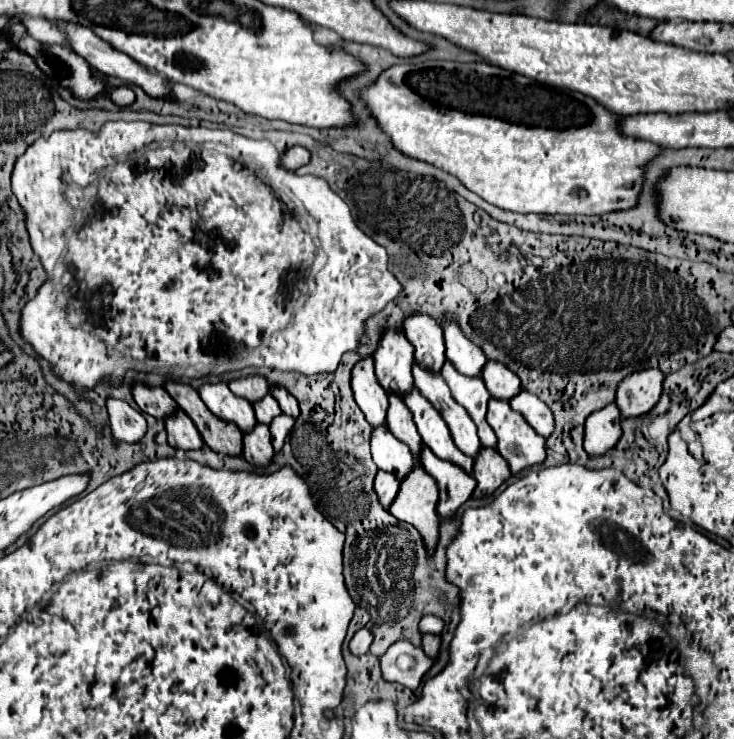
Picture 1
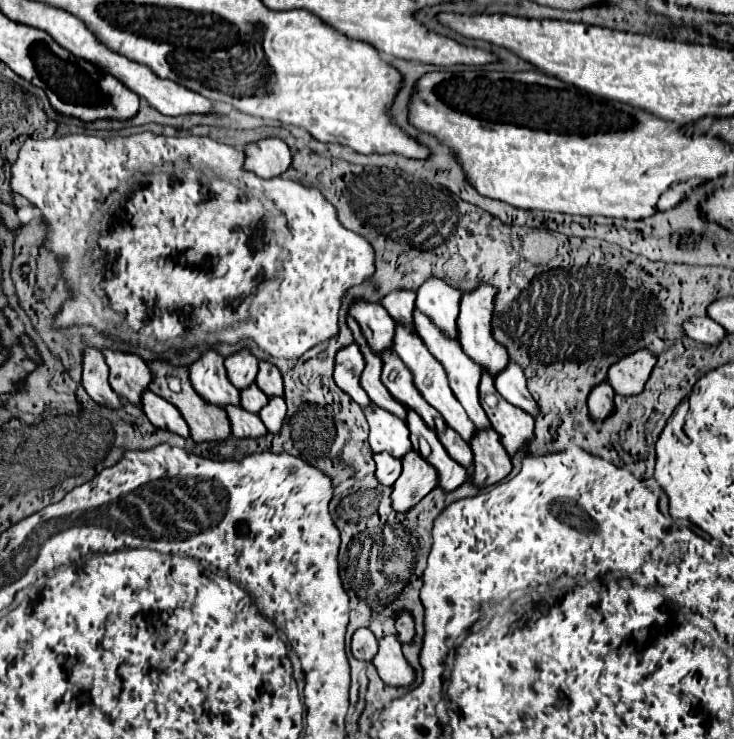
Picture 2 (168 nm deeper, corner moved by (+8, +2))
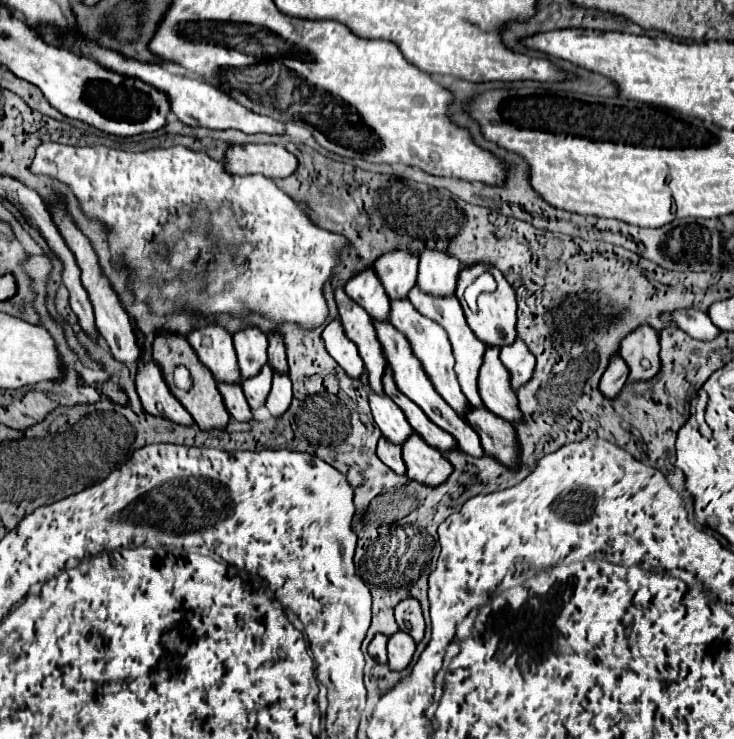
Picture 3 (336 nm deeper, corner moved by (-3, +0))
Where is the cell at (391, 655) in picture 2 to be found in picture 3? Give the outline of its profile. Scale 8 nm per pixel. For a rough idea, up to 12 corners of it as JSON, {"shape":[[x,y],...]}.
{"shape":[[406,632],[388,640],[388,666],[402,672],[416,652]]}

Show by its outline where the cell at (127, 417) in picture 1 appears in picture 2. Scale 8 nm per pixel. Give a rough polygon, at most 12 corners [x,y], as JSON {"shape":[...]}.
{"shape":[[83,348],[83,388],[101,406],[121,408],[103,354]]}

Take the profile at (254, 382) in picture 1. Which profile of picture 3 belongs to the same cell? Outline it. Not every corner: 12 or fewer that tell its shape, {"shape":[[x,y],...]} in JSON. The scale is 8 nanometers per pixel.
{"shape":[[258,328],[234,334],[242,378],[266,364],[268,336]]}

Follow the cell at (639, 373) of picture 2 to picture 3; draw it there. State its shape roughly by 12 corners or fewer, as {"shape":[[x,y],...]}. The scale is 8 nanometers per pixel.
{"shape":[[636,328],[618,352],[630,382],[660,372],[660,344],[654,328]]}

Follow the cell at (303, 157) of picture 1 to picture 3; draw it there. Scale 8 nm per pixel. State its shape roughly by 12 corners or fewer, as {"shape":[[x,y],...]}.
{"shape":[[278,144],[232,146],[232,174],[286,178],[296,156]]}

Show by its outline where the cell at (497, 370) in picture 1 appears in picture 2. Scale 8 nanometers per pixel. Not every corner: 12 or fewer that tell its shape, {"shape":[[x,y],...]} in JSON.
{"shape":[[497,290],[465,292],[457,318],[459,342],[491,374],[509,362],[491,332]]}

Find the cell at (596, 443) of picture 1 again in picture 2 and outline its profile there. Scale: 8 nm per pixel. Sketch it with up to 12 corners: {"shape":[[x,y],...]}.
{"shape":[[609,382],[593,386],[589,412],[595,420],[611,414],[615,392]]}

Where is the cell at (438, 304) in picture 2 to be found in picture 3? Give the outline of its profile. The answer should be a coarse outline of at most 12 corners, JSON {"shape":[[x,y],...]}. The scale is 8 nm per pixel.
{"shape":[[424,252],[418,286],[430,296],[454,296],[460,262]]}

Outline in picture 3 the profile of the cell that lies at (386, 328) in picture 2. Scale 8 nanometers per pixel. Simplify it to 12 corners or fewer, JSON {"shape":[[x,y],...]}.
{"shape":[[360,272],[344,292],[372,320],[390,318],[390,300],[372,272]]}

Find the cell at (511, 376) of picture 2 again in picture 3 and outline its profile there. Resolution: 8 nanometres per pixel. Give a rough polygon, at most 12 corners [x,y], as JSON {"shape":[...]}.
{"shape":[[520,338],[500,348],[512,390],[534,374],[536,358]]}

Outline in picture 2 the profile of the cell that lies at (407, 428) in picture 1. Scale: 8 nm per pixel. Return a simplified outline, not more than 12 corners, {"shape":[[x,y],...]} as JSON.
{"shape":[[355,318],[347,326],[361,346],[361,386],[373,404],[405,418],[405,408],[381,382],[381,358],[369,350]]}

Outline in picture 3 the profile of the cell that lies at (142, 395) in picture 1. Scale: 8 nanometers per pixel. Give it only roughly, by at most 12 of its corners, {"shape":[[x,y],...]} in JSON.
{"shape":[[56,216],[82,270],[96,326],[112,356],[138,364],[144,350],[110,282],[100,274],[88,238]]}

